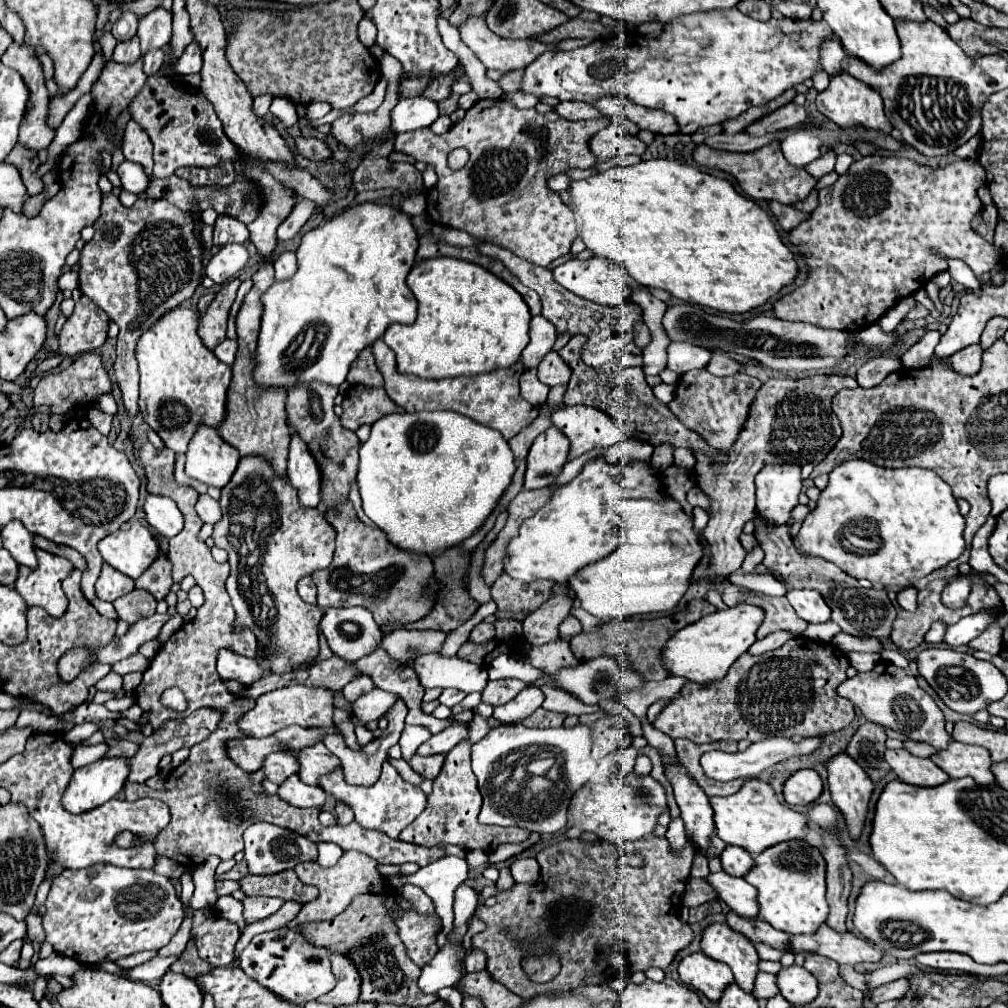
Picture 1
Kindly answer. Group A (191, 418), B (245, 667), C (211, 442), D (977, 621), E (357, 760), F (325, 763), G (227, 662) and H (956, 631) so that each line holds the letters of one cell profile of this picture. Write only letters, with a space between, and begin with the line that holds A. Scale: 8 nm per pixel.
A
B G
C
D H
E
F

